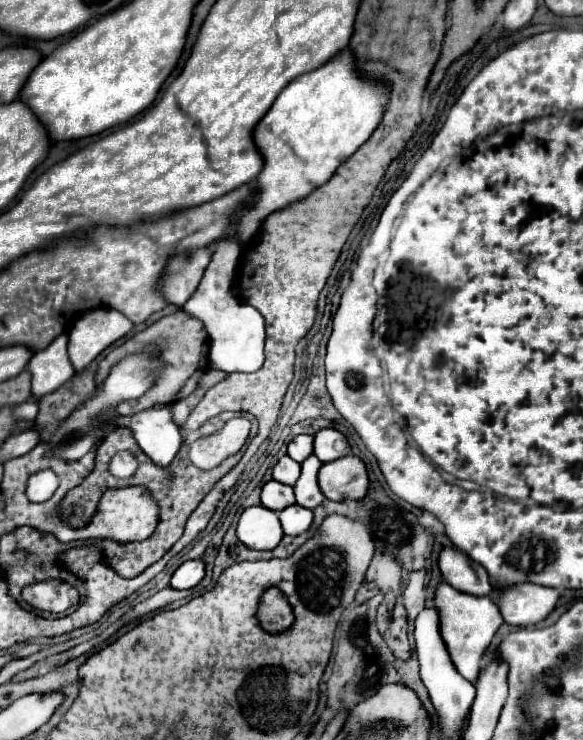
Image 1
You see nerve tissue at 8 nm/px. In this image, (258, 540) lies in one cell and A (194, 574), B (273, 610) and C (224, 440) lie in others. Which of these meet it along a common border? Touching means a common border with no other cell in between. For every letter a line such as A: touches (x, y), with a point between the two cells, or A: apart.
A: apart
B: apart
C: apart

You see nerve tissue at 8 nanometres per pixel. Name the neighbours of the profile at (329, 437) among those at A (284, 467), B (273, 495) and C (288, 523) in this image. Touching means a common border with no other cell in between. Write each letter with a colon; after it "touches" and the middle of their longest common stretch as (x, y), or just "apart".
A: apart
B: apart
C: apart

